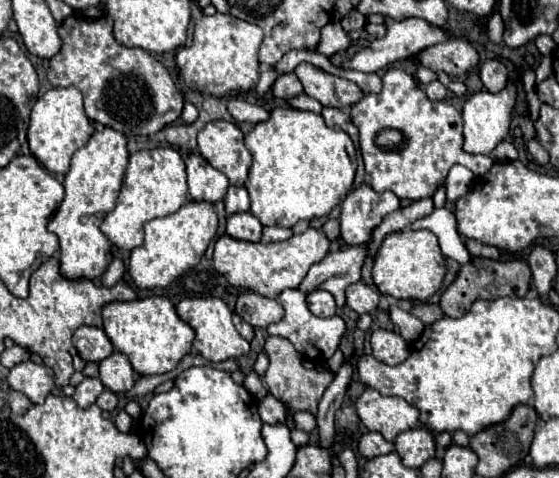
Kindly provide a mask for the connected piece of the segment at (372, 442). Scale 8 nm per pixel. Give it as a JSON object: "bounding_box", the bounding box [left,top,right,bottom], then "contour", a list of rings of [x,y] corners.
{"bounding_box":[358,433,395,459],"contour":[[[365,433],[358,440],[359,453],[367,459],[391,453],[393,449],[395,449],[393,443],[385,441],[381,433]]]}

